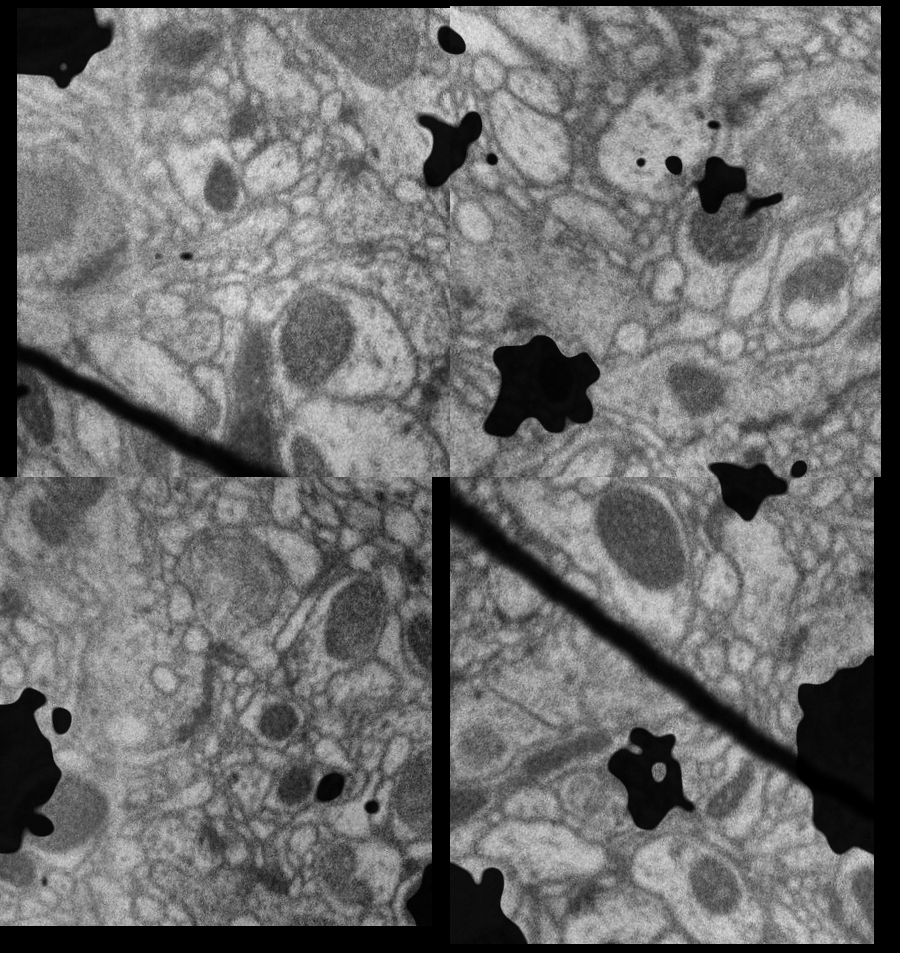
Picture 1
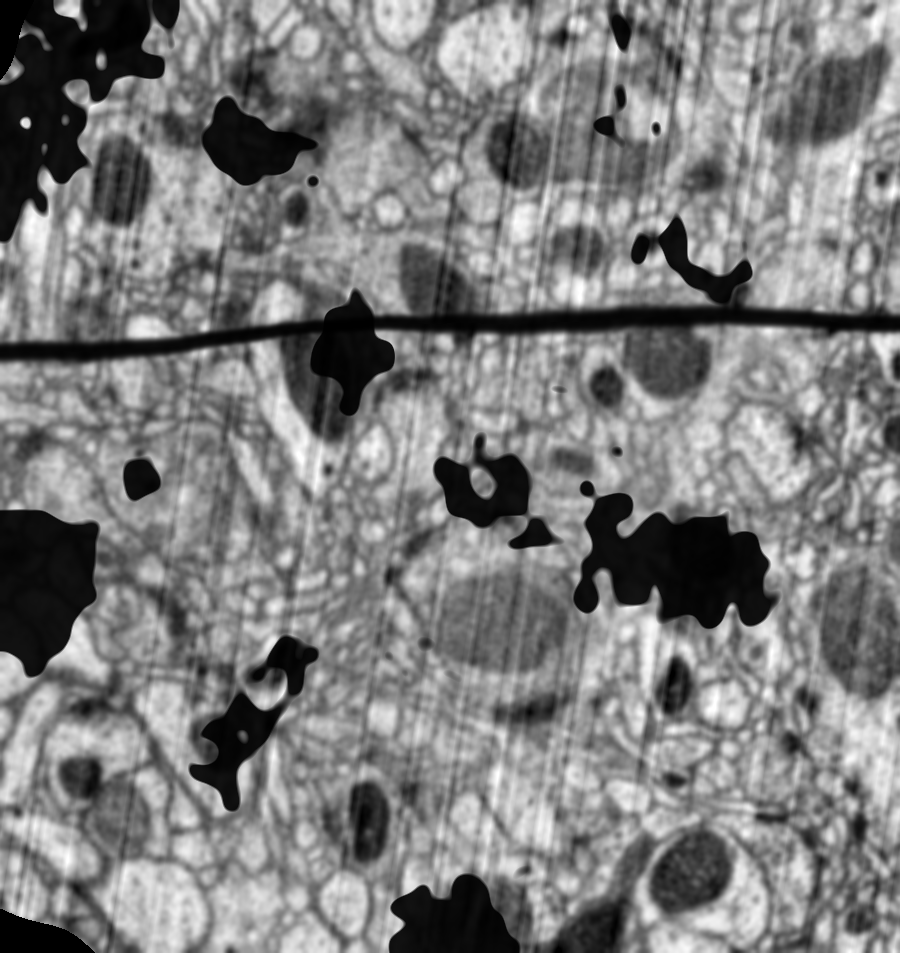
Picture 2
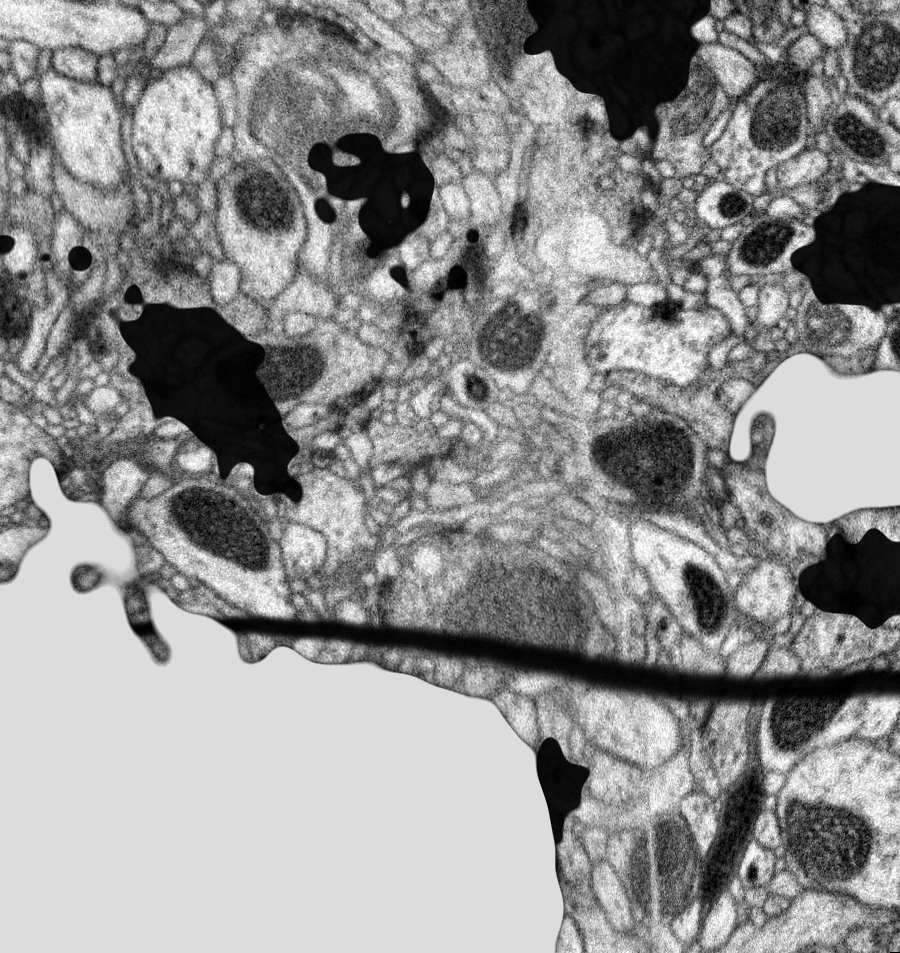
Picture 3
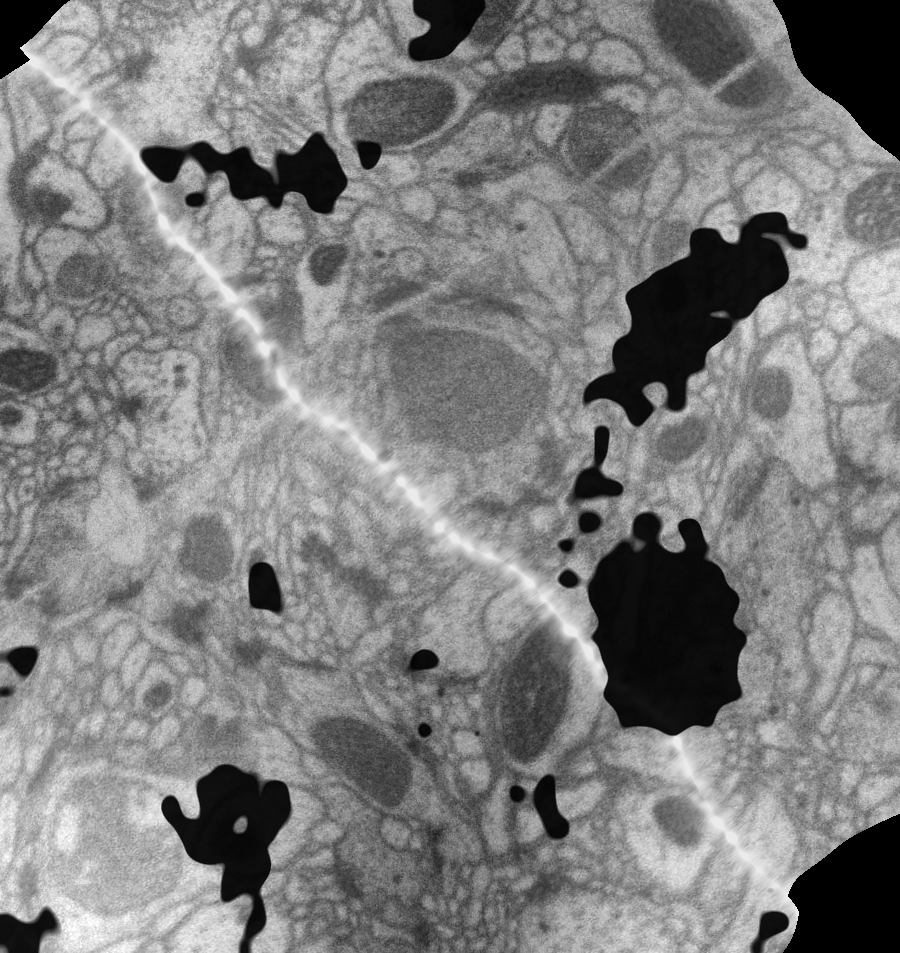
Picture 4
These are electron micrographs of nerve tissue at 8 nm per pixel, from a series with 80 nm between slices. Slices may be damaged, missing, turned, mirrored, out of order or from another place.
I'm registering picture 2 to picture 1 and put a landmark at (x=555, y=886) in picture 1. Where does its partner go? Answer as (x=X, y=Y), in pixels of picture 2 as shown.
(x=64, y=686)

